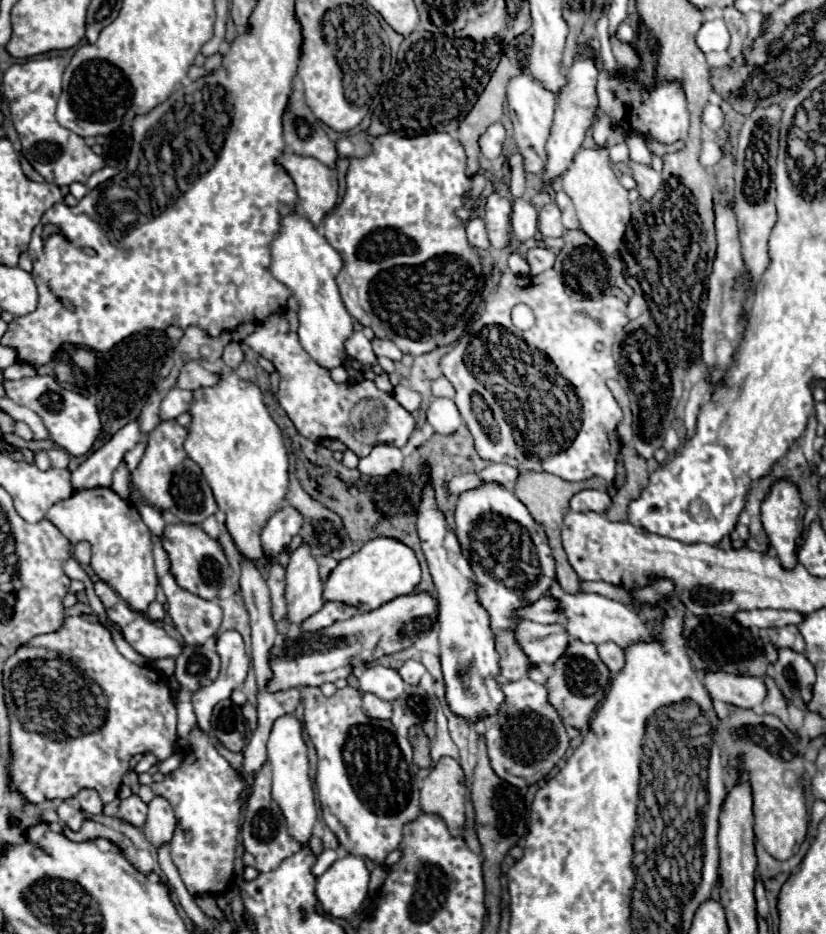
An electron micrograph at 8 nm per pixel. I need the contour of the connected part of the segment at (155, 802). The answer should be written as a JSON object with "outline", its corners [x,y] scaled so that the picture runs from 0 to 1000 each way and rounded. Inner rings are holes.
{"outline":[[[186,853],[179,860],[179,879],[172,885],[174,896],[186,907],[196,907],[208,900],[211,888],[213,888],[213,875],[208,870],[206,860],[196,853]]]}

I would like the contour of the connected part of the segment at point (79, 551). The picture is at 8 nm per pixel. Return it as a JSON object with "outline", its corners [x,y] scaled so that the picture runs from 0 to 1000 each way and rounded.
{"outline":[[[97,579],[87,586],[87,594],[90,599],[94,599],[99,605],[107,605],[109,603],[109,584],[107,579]]]}

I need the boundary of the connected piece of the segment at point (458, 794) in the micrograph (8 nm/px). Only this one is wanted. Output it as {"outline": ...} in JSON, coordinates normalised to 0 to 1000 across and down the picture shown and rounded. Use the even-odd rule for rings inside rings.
{"outline":[[[535,810],[513,834],[508,845],[508,864],[513,870],[533,873],[550,896],[559,894],[562,885],[562,825],[547,810]]]}

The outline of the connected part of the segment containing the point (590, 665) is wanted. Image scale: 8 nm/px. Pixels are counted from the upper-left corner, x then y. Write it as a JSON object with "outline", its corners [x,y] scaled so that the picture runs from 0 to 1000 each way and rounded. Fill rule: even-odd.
{"outline":[[[695,684],[695,686],[690,686],[690,691],[683,697],[683,701],[678,703],[678,708],[673,708],[671,721],[661,729],[663,751],[678,763],[683,774],[688,774],[697,781],[707,781],[707,778],[712,778],[712,770],[714,770],[717,761],[722,759],[722,755],[731,748],[736,729],[738,729],[738,718],[726,708],[726,703],[722,699],[722,691]]]}

